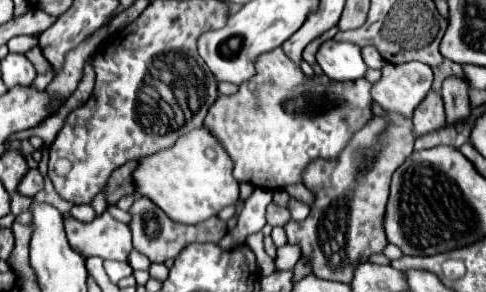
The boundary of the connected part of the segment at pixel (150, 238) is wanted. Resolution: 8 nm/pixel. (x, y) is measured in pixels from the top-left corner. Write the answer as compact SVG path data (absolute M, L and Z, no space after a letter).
M139 196L135 200L129 214L133 216L133 220L129 224L131 234L133 234L133 248L139 250L141 254L145 254L151 262L165 262L169 258L175 258L191 242L219 242L227 232L227 226L221 220L215 220L215 218L209 218L203 224L197 224L197 226L173 222L173 220L167 218L167 214L161 212L161 208L157 208L145 196Z

